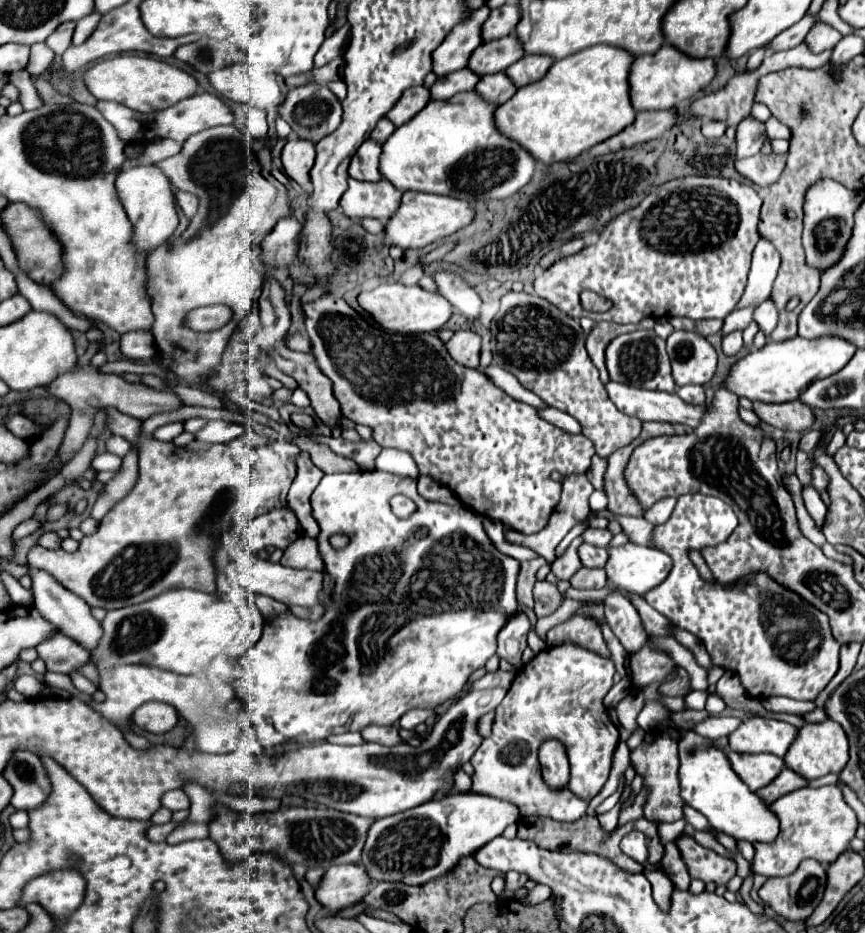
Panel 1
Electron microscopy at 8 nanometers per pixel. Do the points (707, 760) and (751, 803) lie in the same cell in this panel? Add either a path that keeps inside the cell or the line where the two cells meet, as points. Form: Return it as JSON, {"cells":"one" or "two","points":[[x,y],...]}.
{"cells":"one","points":[[727,785]]}

